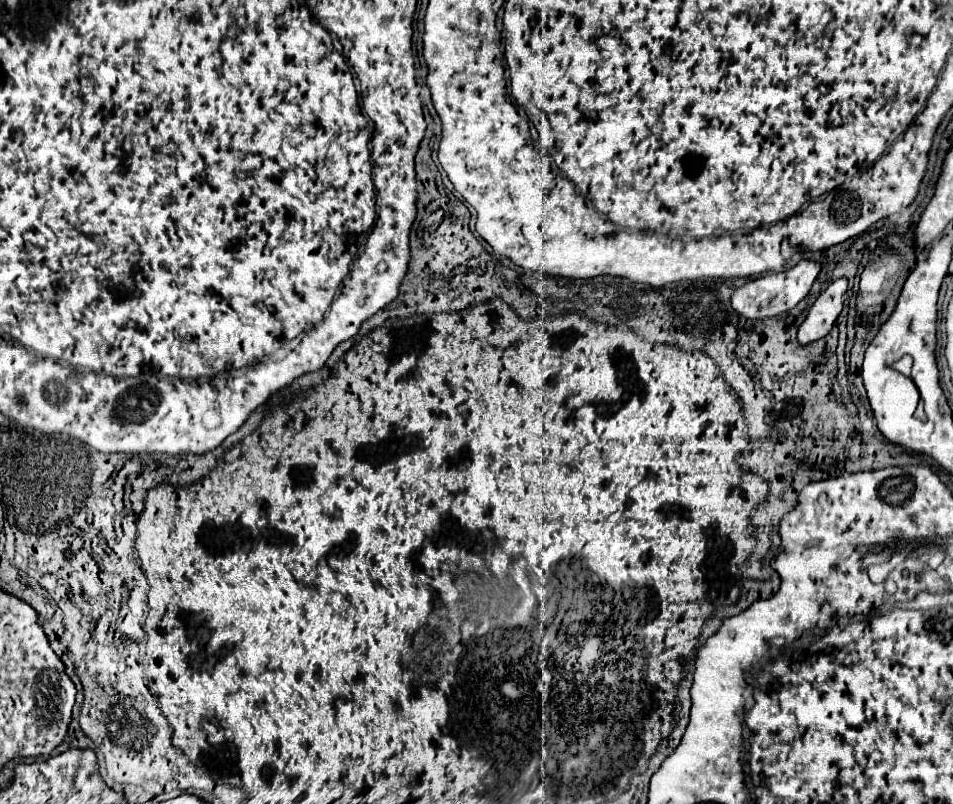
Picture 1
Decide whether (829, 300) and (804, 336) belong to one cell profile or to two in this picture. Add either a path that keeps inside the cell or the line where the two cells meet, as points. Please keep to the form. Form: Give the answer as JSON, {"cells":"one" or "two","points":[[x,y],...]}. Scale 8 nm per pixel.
{"cells":"one","points":[[814,315]]}

